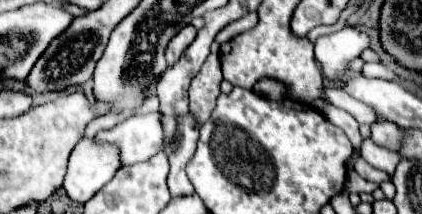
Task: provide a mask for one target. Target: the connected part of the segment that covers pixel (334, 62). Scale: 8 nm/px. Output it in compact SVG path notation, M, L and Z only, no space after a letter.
M351 25L323 35L315 43L315 59L321 65L323 75L333 83L347 79L349 63L357 59L369 47L369 35Z

